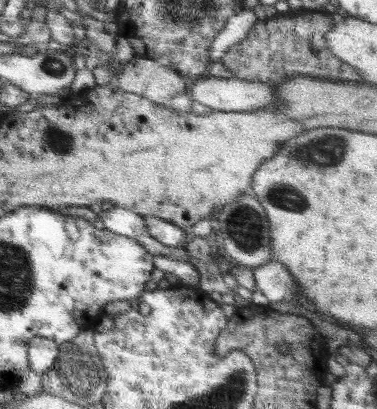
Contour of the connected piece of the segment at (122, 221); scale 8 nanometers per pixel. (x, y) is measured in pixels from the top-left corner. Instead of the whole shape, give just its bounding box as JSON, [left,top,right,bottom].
[98,206,190,262]

